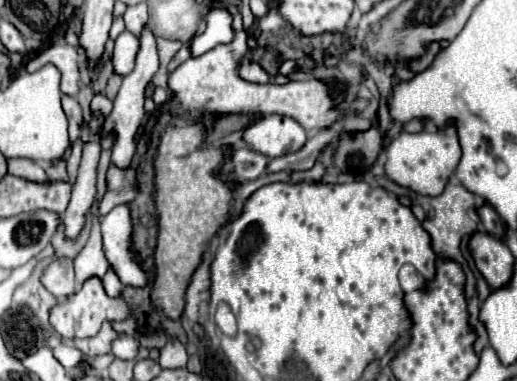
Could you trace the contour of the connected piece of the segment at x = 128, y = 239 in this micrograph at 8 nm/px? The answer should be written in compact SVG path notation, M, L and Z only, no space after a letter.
M122 203L112 207L100 217L100 231L104 243L104 257L118 275L122 285L146 287L148 275L142 269L142 261L136 251L132 251L132 219L130 205Z

